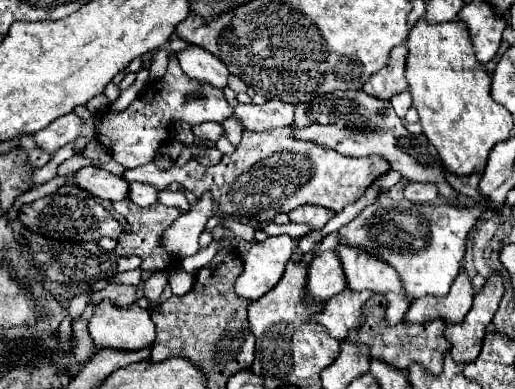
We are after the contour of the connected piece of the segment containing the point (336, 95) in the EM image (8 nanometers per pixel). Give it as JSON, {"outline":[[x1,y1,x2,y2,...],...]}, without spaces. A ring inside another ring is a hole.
{"outline":[[332,91,326,95,316,95,308,103,296,103,292,125,294,135,300,141,308,139,352,157,380,155,410,183,436,183,442,197,450,203,458,203,456,193,444,179,442,161,432,143,424,135,412,135,404,127,402,119,392,111,390,101,372,97,364,91]]}

